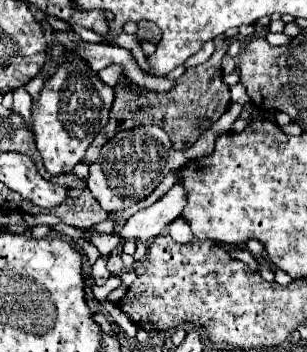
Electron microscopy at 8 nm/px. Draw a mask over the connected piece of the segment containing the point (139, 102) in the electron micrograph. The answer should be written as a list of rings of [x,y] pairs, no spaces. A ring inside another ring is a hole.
[[[218,37],[216,39],[216,51],[210,57],[210,61],[206,61],[204,65],[186,69],[186,73],[180,79],[176,79],[176,87],[168,93],[156,93],[156,91],[146,91],[146,89],[142,89],[142,93],[132,93],[126,87],[118,87],[116,99],[114,99],[114,105],[110,111],[110,121],[96,135],[96,139],[88,147],[82,161],[86,165],[92,165],[96,161],[102,145],[106,141],[110,141],[118,131],[134,129],[134,127],[150,125],[150,123],[160,125],[168,133],[174,149],[184,151],[184,149],[192,147],[196,143],[196,139],[200,137],[200,121],[212,121],[214,123],[230,107],[230,89],[228,89],[228,85],[224,85],[222,69],[220,69],[222,57],[226,55],[226,49],[228,49],[228,45],[224,41],[226,41],[224,37]]]

